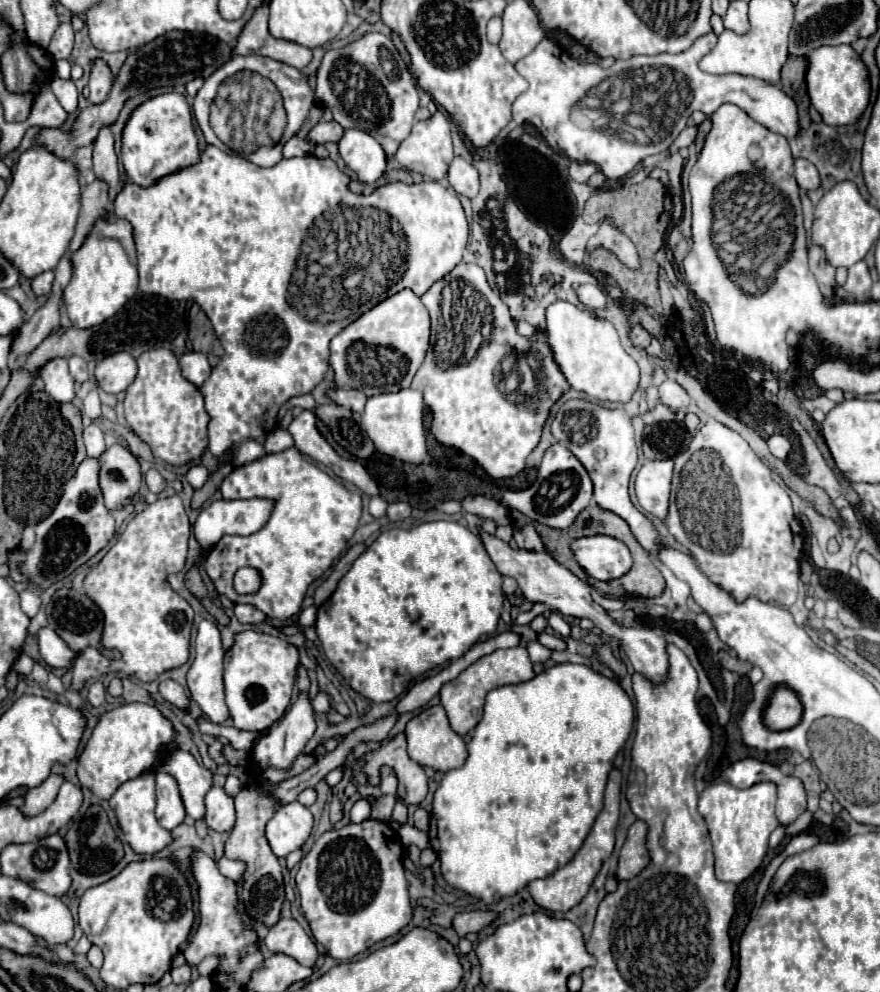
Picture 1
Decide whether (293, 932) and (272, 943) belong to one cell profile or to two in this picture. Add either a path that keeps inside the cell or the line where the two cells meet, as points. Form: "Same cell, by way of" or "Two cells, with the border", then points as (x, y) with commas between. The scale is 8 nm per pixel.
Same cell, by way of (282, 936)

